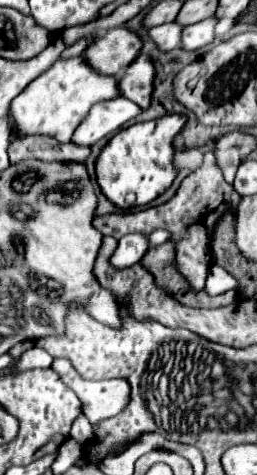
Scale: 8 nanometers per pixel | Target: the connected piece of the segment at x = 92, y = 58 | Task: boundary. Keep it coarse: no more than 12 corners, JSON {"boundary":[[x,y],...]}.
{"boundary":[[118,27],[94,39],[86,59],[102,75],[122,75],[142,39]]}

